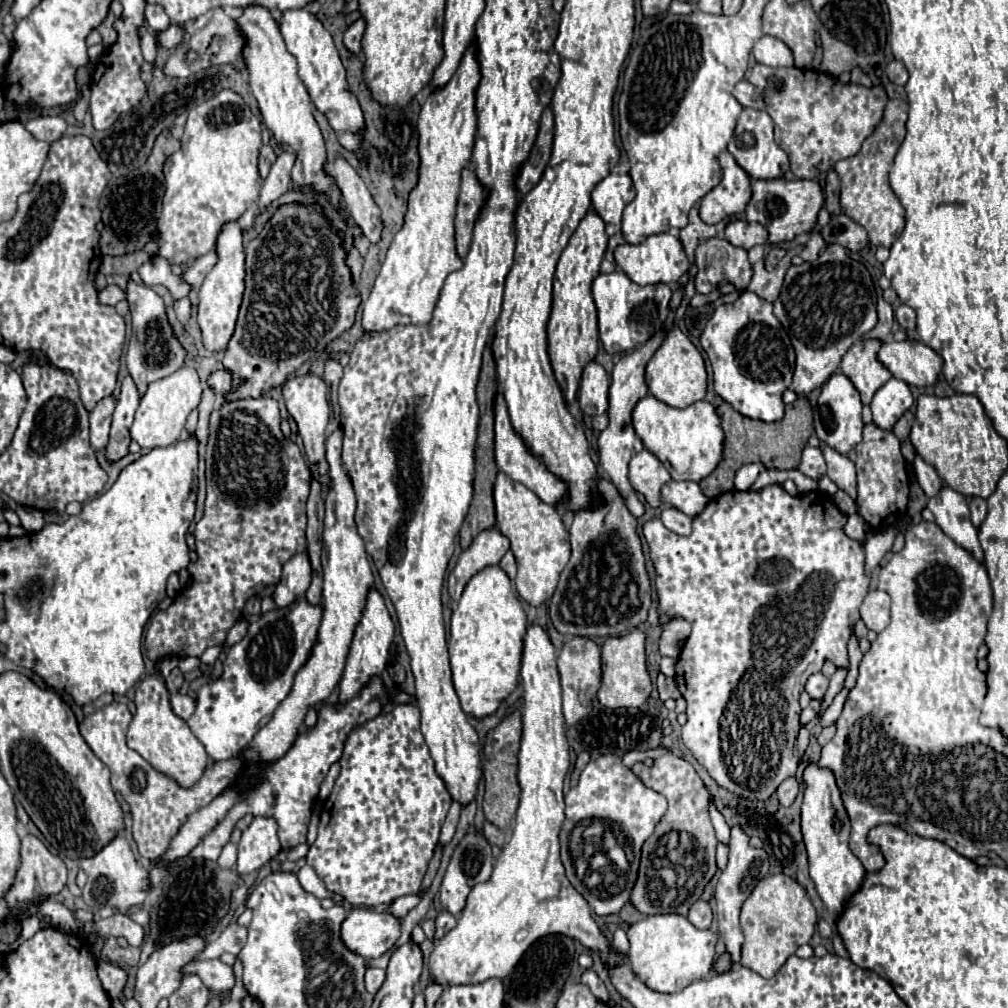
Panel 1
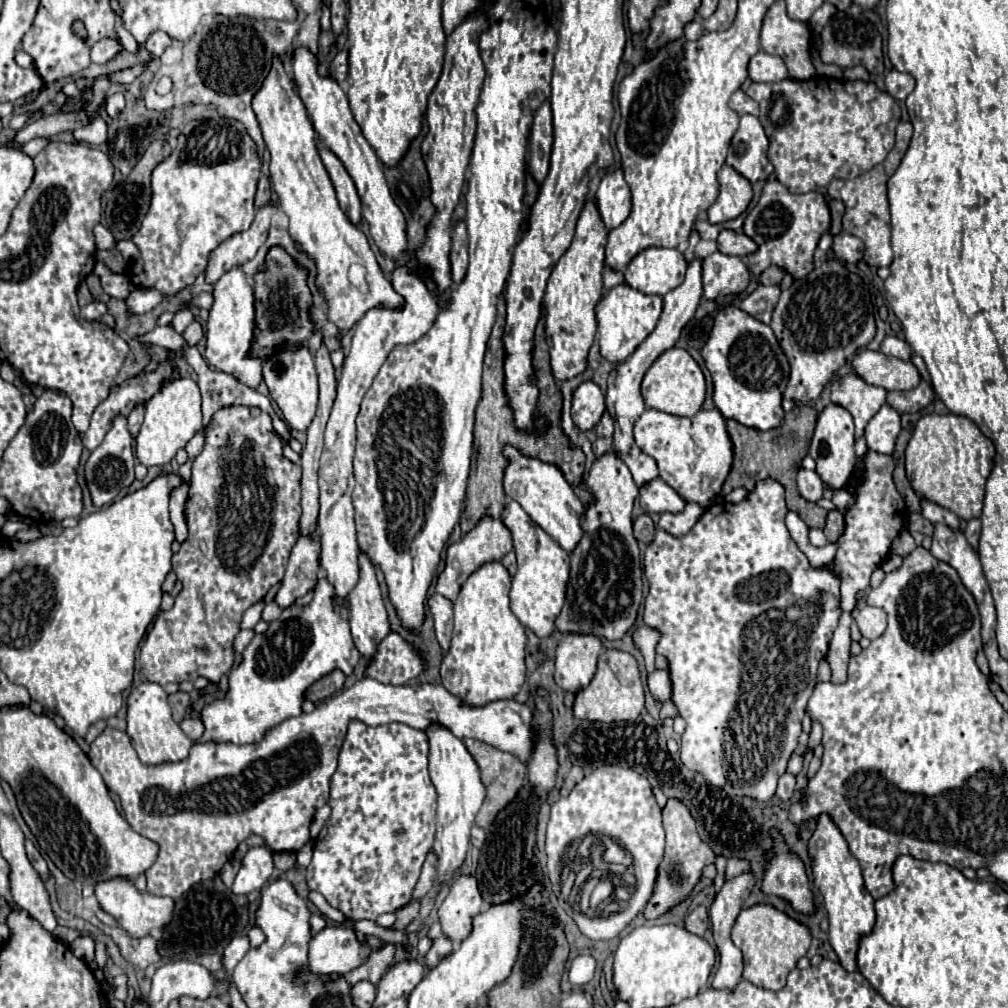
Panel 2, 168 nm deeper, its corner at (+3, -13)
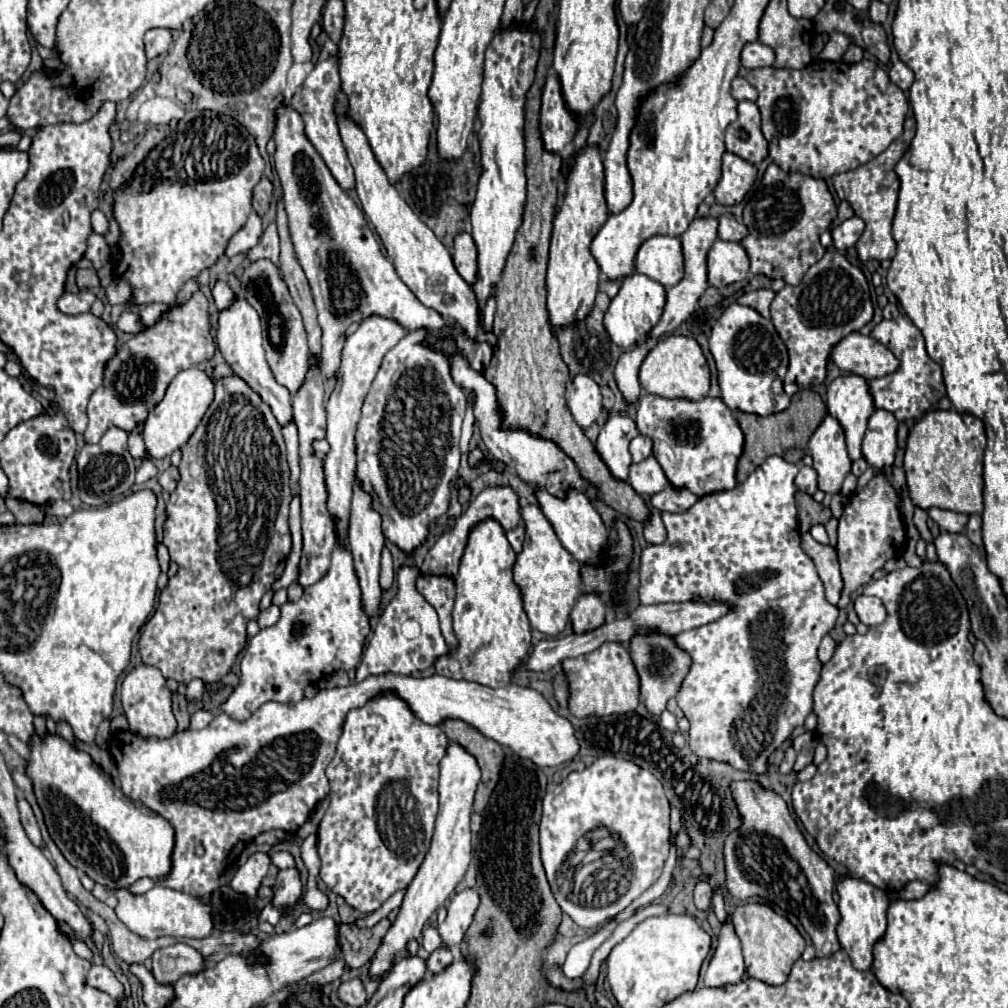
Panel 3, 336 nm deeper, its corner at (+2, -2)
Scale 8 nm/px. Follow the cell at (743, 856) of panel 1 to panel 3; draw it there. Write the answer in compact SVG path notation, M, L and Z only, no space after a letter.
M731 919L721 927L719 943L713 953L713 959L705 971L705 987L723 987L739 983L745 973L741 943L733 931Z

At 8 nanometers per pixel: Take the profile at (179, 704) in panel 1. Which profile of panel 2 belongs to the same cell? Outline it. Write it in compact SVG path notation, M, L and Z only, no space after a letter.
M184 718L180 722L180 728L186 732L186 736L190 736L192 740L196 740L202 734L202 722L198 718Z

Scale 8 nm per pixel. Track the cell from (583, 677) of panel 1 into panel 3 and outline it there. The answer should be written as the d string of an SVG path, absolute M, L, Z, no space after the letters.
M581 593L573 611L571 611L571 623L575 633L585 633L591 629L597 629L605 621L605 605L599 597L599 593Z

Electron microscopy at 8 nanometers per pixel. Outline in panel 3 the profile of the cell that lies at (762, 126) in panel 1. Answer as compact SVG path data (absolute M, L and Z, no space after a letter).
M753 101L739 103L739 117L725 131L727 151L757 165L767 157L767 141L761 133L759 107Z

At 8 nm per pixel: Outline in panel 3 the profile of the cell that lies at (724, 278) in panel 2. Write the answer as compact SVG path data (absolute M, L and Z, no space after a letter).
M717 239L709 249L707 267L709 267L709 285L721 289L747 277L749 257L739 243Z

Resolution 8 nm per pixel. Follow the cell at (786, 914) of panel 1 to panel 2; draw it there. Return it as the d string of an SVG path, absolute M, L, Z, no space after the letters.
M756 904L744 908L732 928L732 940L744 954L744 980L766 990L780 990L786 986L788 972L806 956L810 948L810 930L802 922L786 916L770 904Z

